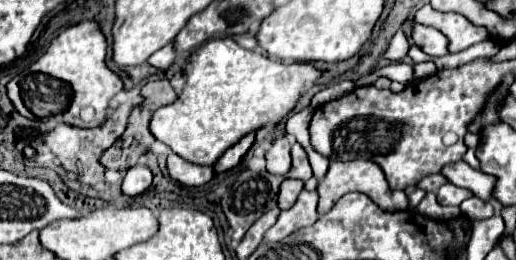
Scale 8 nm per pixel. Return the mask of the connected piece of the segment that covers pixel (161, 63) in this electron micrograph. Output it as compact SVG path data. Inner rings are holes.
M168 43L166 47L162 47L160 51L156 51L156 53L152 53L150 55L150 59L148 59L148 63L152 65L152 67L156 67L156 69L168 69L170 67L170 63L174 61L174 47L172 47L172 43Z

